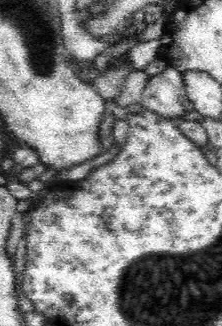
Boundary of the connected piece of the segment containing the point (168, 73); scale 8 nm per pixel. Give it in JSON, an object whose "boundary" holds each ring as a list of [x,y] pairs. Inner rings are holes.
{"boundary":[[[167,67],[159,74],[153,74],[143,90],[141,104],[145,109],[155,112],[162,117],[178,121],[185,114],[185,85],[183,84],[183,73],[174,68]]]}

